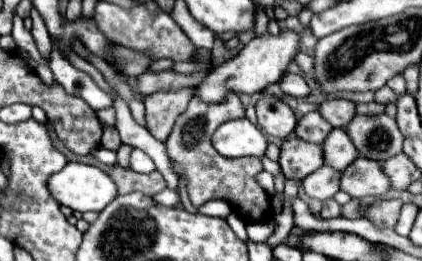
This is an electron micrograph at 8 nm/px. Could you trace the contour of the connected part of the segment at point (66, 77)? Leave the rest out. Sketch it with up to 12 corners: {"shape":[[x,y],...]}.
{"shape":[[53,49],[55,79],[95,111],[113,103],[87,73]]}

